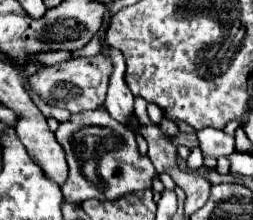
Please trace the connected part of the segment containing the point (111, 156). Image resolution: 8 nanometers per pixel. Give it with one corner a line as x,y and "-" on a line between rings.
106,110
72,114
68,122
58,126
56,138
64,146
70,166
70,176
62,188
64,200
68,202
84,202
88,198
116,200
124,194
152,188
152,180
158,176
148,154
140,154
134,132
114,118
108,118

